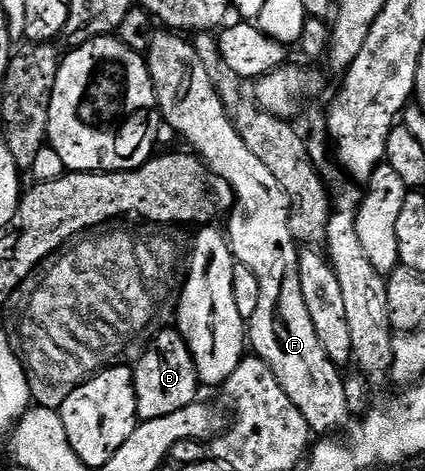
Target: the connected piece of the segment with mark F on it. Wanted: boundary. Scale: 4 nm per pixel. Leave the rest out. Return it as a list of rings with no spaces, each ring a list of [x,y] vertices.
[[[171,30],[156,31],[153,46],[145,53],[149,74],[153,78],[155,91],[155,107],[161,117],[162,123],[167,124],[175,132],[180,132],[193,149],[208,171],[216,178],[221,178],[229,184],[234,196],[235,204],[229,214],[225,234],[236,263],[246,266],[257,275],[258,285],[261,289],[261,298],[258,299],[256,313],[247,322],[248,343],[254,355],[262,358],[273,370],[281,388],[292,399],[305,420],[309,423],[311,431],[317,436],[329,436],[337,430],[344,430],[350,425],[351,406],[349,394],[340,376],[340,369],[328,358],[319,342],[313,320],[309,316],[309,308],[305,299],[300,278],[299,255],[300,247],[295,235],[289,230],[288,214],[290,202],[286,191],[281,188],[279,181],[270,173],[270,169],[248,150],[243,142],[239,130],[229,115],[226,106],[219,97],[215,83],[211,81],[201,57],[194,48],[190,39],[176,34]]]

